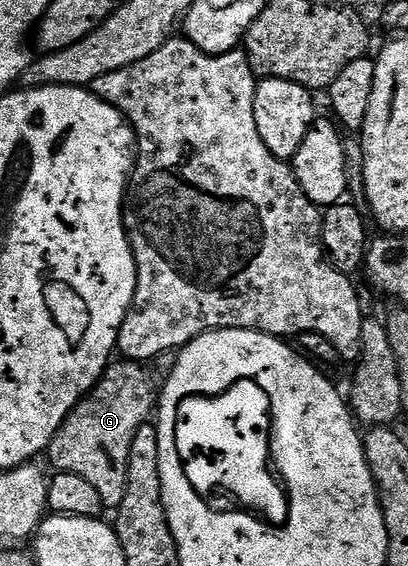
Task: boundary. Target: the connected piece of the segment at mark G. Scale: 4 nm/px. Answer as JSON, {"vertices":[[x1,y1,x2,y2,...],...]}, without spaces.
{"vertices":[[125,358,119,361,107,367,98,385,77,404,48,449,48,457,58,472,80,474,98,491,110,510,118,509,120,502,124,502,132,438,155,415,160,395,159,381,154,381,155,373,150,373,145,363]]}

